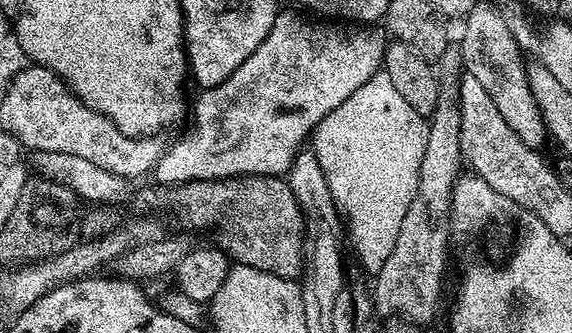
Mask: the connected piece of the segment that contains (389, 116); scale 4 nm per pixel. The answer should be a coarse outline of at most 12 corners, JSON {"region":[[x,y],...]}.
{"region":[[374,73],[312,148],[371,267],[416,195],[427,118]]}

